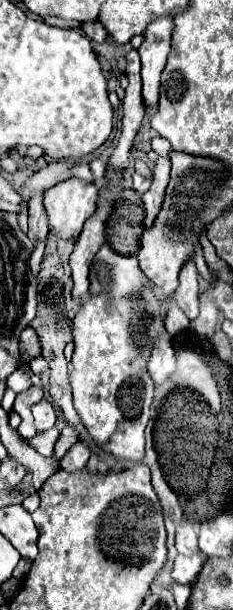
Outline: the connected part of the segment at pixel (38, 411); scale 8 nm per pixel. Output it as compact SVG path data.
M41 400L41 402L37 402L33 406L33 416L35 416L35 428L37 428L37 432L45 432L45 430L53 428L55 420L57 420L55 408L47 400Z

